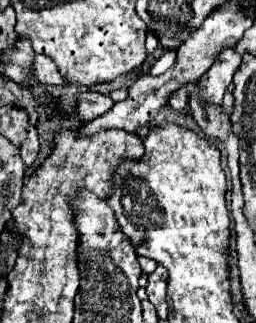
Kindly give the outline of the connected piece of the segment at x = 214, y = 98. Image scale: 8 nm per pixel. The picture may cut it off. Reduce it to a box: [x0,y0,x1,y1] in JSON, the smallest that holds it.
[198,49,240,107]

